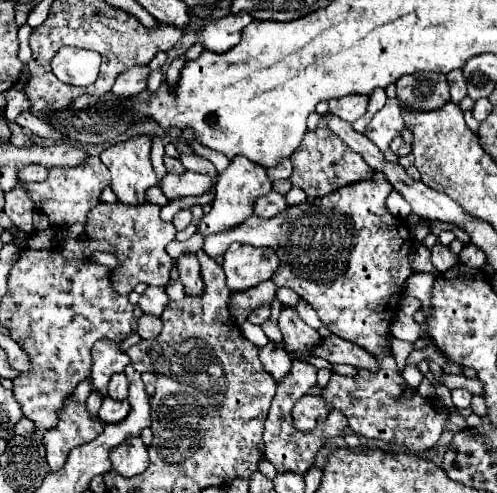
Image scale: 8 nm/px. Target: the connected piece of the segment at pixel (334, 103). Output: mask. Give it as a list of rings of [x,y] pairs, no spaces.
[[[346,95],[340,99],[330,99],[330,113],[338,115],[340,119],[354,123],[366,113],[368,97],[366,95]]]

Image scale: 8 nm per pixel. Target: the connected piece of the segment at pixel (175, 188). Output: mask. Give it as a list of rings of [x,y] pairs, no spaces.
[[[186,171],[182,175],[166,173],[158,185],[168,199],[186,197],[186,195],[202,195],[204,191],[212,189],[212,181],[208,175],[200,175],[192,171]]]

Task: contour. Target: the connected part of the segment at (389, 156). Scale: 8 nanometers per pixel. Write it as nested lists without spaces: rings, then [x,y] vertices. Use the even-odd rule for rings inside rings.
[[[388,99],[386,105],[372,117],[370,125],[366,127],[368,139],[382,151],[384,159],[394,165],[398,165],[398,155],[390,151],[390,141],[398,137],[402,129],[404,129],[404,119],[398,99]]]

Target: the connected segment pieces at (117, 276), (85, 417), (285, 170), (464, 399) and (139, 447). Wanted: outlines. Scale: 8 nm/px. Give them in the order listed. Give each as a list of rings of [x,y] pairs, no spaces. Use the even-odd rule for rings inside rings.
[[[98,203],[88,211],[88,221],[84,225],[82,239],[88,241],[108,241],[114,247],[114,255],[118,259],[118,267],[110,271],[110,283],[116,293],[128,295],[142,281],[146,285],[166,285],[170,279],[170,269],[174,259],[166,253],[166,245],[174,241],[176,227],[160,217],[160,205],[142,203],[142,205],[126,205],[126,203]]]
[[[68,397],[60,411],[60,421],[56,429],[44,433],[46,460],[50,471],[58,471],[68,459],[70,449],[92,441],[100,433],[100,427],[100,419],[92,419],[86,411],[86,405],[74,403]]]
[[[286,159],[284,163],[280,163],[280,167],[274,167],[272,171],[266,171],[270,181],[276,181],[276,179],[288,179],[292,175],[292,163]]]
[[[452,389],[452,403],[456,407],[470,407],[470,401],[472,401],[472,393],[470,391],[464,391],[464,389]]]
[[[132,437],[110,451],[110,461],[112,469],[118,471],[122,477],[132,477],[148,467],[148,451],[140,437]]]

